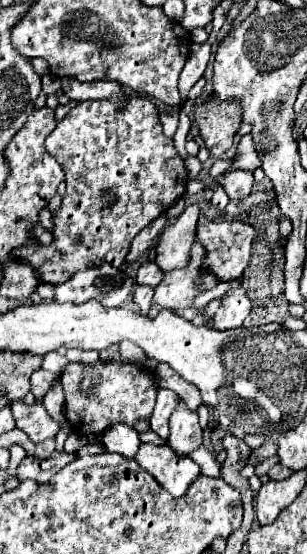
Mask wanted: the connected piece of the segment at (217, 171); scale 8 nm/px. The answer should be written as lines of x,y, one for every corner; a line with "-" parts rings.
232,155
232,157
228,157
228,159
218,159
218,161
212,165
212,169
210,169
210,177
214,179
214,177
220,177
222,173
226,173
226,171
232,167
234,157
236,157
236,155

